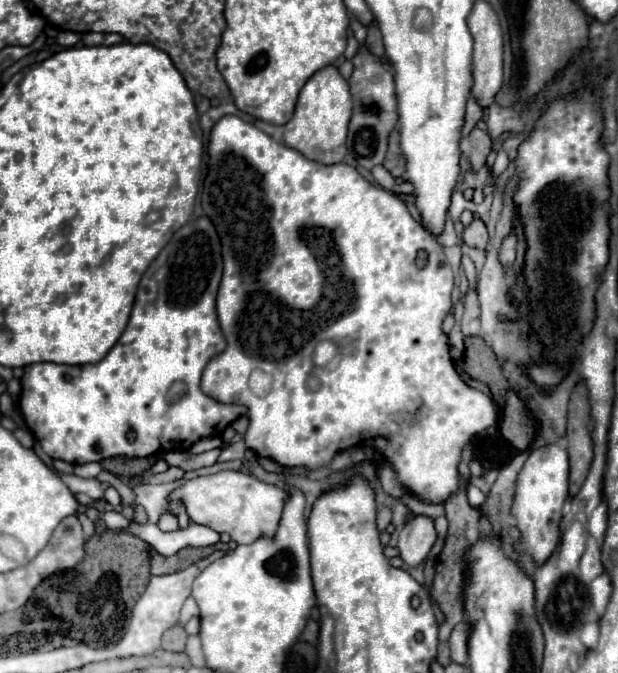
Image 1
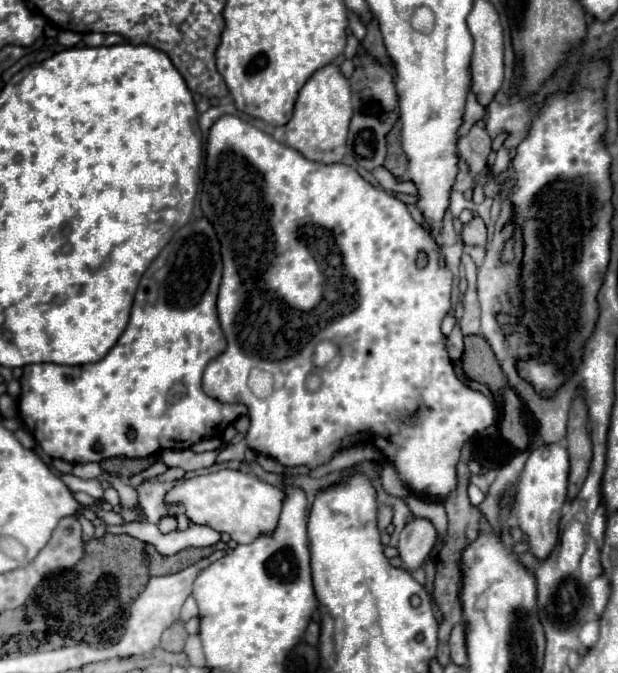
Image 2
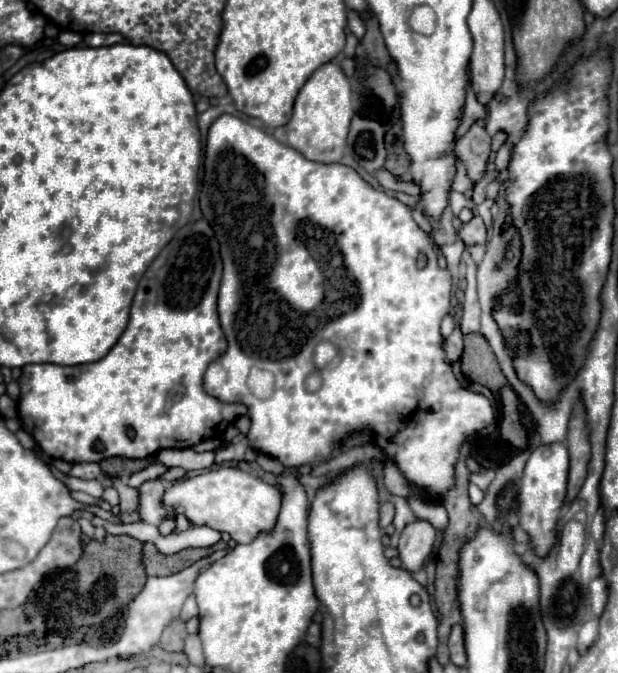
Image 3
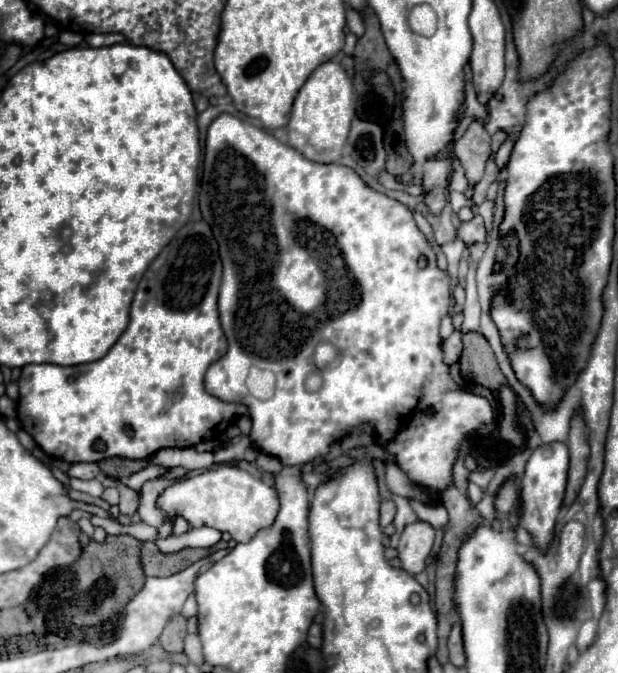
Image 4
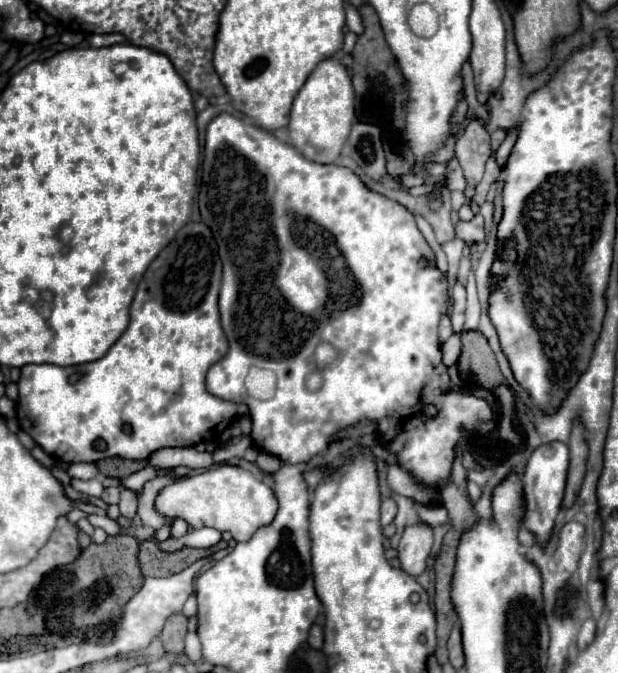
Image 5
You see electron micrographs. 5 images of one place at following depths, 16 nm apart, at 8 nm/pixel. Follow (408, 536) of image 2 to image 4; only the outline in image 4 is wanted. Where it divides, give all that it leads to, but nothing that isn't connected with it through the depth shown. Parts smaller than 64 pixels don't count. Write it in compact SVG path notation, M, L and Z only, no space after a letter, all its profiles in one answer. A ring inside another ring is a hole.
M416 522L406 526L398 544L398 558L402 562L402 570L416 576L426 568L426 558L430 554L434 542L434 528L426 522Z

